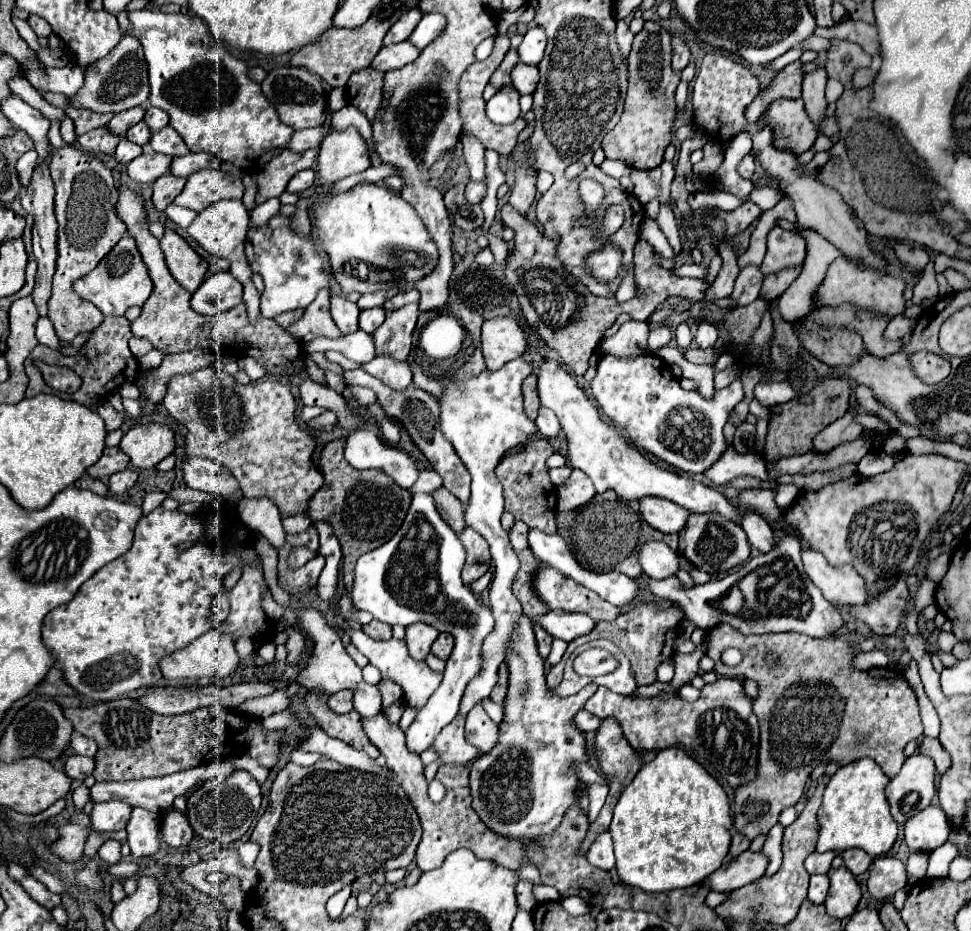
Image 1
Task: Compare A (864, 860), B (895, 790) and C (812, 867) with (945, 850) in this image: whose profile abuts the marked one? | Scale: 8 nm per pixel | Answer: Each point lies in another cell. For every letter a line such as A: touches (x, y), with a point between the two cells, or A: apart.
A: apart
B: apart
C: apart

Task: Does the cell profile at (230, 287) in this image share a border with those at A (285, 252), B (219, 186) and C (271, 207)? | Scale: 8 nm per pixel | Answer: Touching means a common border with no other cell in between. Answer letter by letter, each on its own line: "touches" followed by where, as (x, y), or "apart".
A: apart
B: apart
C: apart

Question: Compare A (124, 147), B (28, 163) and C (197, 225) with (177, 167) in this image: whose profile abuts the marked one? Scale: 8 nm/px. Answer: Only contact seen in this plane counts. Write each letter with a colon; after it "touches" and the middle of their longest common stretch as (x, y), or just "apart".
A: apart
B: apart
C: apart

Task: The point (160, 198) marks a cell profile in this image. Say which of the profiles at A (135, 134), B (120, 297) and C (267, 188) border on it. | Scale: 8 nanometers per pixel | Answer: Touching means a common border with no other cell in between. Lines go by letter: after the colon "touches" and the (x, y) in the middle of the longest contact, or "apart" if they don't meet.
A: apart
B: apart
C: apart

